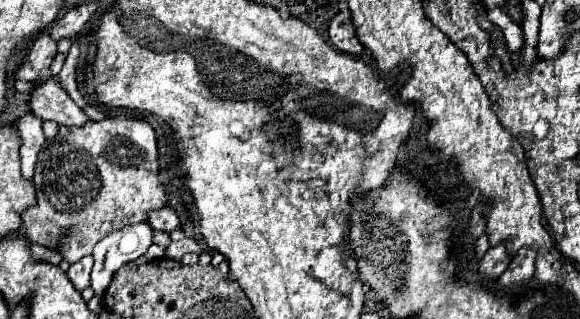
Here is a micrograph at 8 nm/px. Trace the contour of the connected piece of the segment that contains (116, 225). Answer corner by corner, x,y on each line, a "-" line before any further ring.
115,117
105,121
89,121
83,127
61,127
59,135
47,139
41,157
37,161
35,173
35,189
37,189
37,205
29,209
23,217
25,237
33,243
55,247
59,237
59,227
73,227
73,235
67,245
61,247
63,259
73,265
79,259
91,255
95,243
99,243
109,233
147,221
151,211
163,209
167,205
167,193
159,183
159,167
157,167
159,151
157,151
157,135
153,127
143,119
131,117

